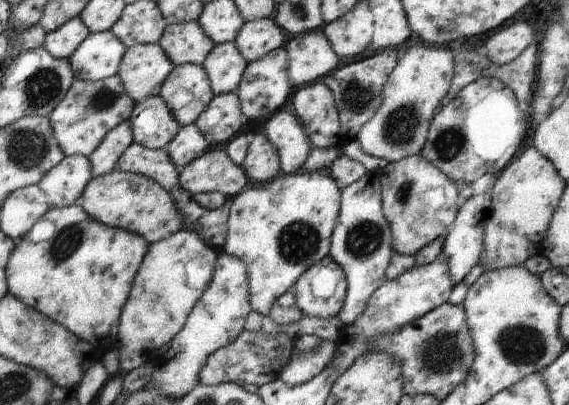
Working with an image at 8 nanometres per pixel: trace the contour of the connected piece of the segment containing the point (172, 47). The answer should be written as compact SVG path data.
M197 20L168 24L158 44L176 66L202 65L215 45Z

